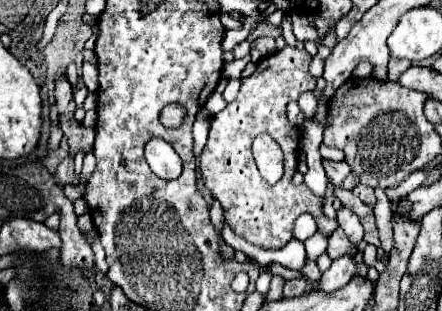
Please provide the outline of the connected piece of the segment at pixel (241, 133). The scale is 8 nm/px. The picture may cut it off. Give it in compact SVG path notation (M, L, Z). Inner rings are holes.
M294 47L278 49L270 55L270 65L266 69L256 69L250 77L242 79L238 97L228 103L218 115L212 117L208 143L200 155L200 175L204 189L216 197L222 205L224 219L230 229L250 241L252 245L264 249L280 249L292 239L294 221L302 213L310 213L318 230L329 237L338 227L330 221L322 207L320 199L306 185L292 185L292 175L296 171L296 153L300 143L300 131L286 119L286 105L298 101L302 93L316 89L316 77L308 71L310 55ZM268 133L284 151L284 177L276 185L268 185L254 163L252 141L254 137Z

